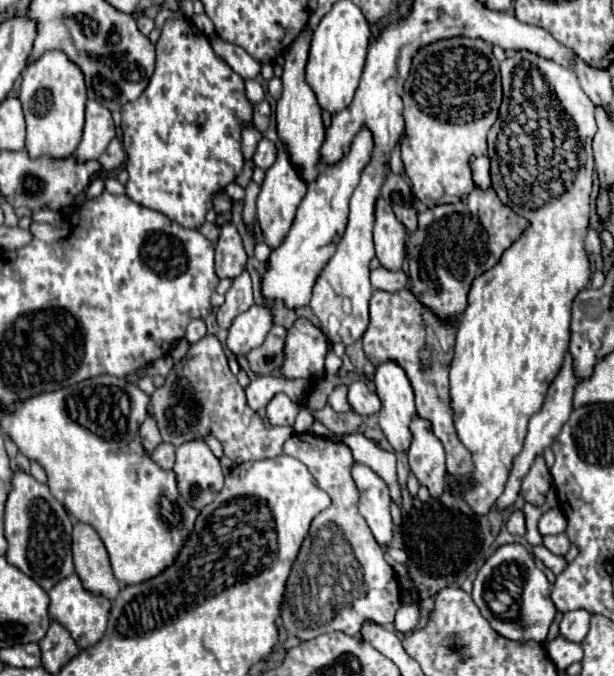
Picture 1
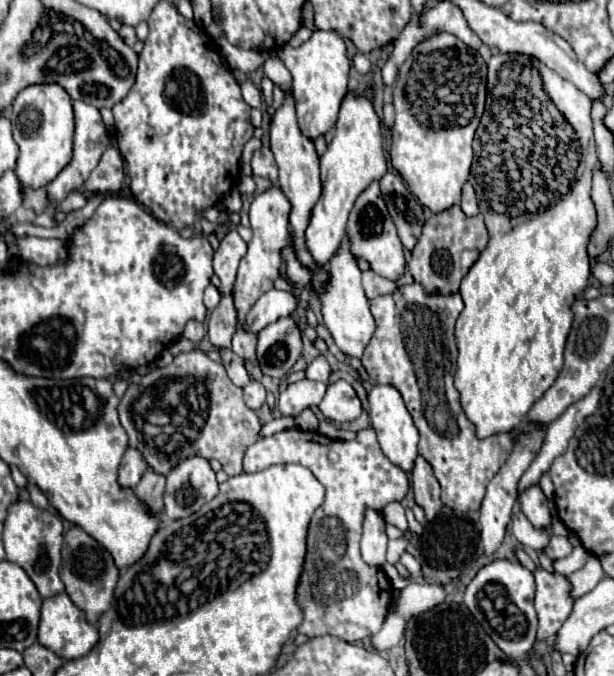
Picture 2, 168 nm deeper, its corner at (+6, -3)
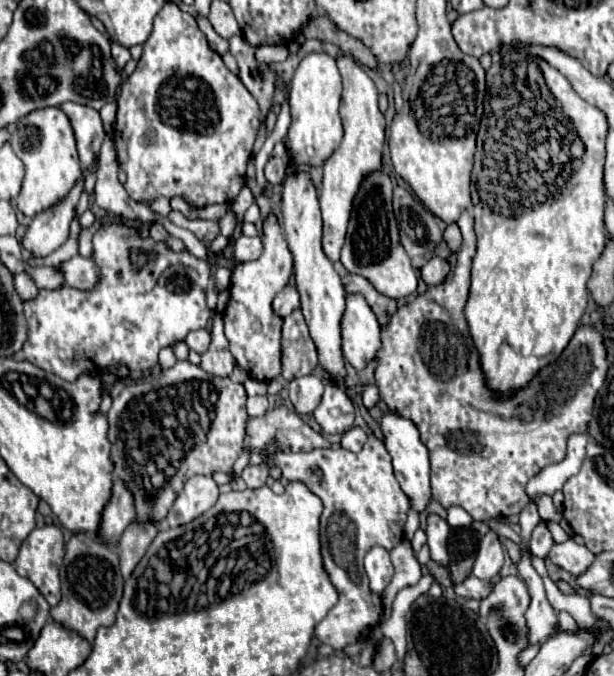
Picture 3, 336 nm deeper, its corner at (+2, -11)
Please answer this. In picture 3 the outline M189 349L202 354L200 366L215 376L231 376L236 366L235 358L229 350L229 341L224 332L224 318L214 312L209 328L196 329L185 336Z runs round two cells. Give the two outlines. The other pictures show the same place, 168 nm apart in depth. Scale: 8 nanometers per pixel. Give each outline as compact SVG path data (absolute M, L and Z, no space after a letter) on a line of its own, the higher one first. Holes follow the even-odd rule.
M214 312L209 327L211 343L208 351L202 353L200 366L215 376L231 376L236 366L235 358L229 350L229 341L224 332L224 318L220 312Z
M209 328L196 329L185 336L185 343L189 349L197 351L197 353L205 353L208 351L211 343L211 334Z

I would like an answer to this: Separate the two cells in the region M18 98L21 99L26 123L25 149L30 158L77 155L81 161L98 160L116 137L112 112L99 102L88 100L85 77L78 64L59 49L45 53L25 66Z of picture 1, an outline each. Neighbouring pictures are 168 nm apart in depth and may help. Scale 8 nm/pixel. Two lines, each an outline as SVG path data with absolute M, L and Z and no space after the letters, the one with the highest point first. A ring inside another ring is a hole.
M46 50L40 58L27 63L19 82L18 98L21 99L26 123L25 149L30 158L46 155L66 158L74 154L82 140L88 102L85 77L79 65L70 60L66 52Z
M86 102L82 140L74 152L79 160L98 160L111 143L111 139L116 137L118 129L111 116L112 112L99 102Z

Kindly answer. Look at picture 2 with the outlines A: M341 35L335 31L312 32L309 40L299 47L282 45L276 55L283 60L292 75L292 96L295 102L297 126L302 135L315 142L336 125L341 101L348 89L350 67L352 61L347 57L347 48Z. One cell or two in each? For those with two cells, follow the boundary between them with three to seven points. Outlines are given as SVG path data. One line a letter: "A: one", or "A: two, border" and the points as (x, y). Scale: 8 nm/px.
A: one

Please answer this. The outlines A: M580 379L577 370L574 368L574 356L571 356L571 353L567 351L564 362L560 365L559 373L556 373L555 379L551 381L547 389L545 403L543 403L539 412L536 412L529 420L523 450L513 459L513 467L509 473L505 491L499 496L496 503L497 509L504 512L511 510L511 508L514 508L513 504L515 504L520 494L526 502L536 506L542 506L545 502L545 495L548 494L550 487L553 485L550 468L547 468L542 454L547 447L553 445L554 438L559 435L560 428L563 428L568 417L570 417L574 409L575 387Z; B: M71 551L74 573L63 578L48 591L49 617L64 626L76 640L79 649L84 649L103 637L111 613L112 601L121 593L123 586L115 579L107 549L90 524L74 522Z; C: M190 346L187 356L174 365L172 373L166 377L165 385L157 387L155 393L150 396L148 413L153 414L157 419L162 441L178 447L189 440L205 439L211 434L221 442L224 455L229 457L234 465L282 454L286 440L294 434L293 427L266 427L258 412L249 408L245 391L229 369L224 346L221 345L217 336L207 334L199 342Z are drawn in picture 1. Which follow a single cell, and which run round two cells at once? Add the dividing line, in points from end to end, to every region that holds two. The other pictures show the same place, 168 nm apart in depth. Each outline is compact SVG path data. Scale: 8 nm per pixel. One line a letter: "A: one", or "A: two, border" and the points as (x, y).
A: two, border (541, 455), (539, 454), (534, 458), (528, 471), (522, 478), (519, 488), (520, 493)
B: two, border (74, 573), (89, 590), (100, 593), (112, 600)
C: one

